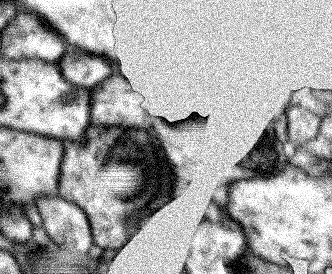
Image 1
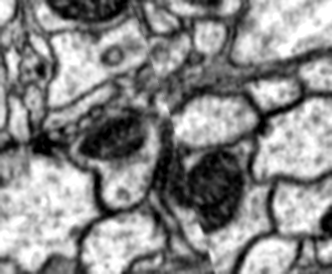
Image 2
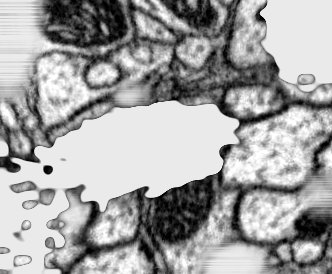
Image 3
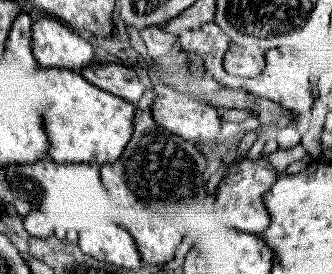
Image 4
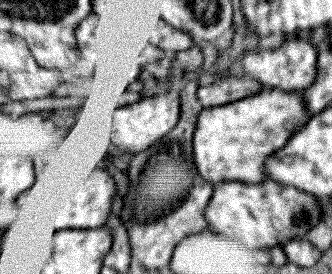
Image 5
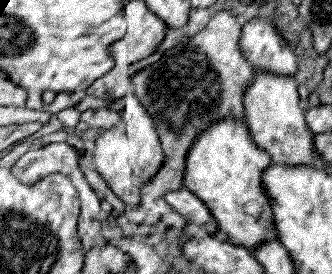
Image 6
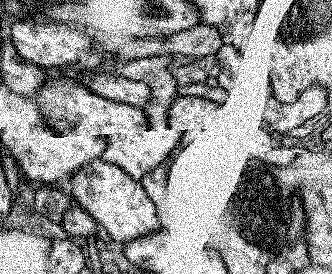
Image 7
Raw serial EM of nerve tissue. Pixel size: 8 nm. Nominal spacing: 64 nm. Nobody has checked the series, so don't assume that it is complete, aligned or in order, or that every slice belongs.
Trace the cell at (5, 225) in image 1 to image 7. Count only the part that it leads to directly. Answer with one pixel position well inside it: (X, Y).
(78, 223)

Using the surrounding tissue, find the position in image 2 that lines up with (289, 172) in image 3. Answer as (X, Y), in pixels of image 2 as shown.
(305, 168)

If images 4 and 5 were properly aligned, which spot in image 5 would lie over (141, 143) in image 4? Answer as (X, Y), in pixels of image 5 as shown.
(188, 149)

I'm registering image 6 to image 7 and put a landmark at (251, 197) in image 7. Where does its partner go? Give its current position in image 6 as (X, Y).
(176, 82)

